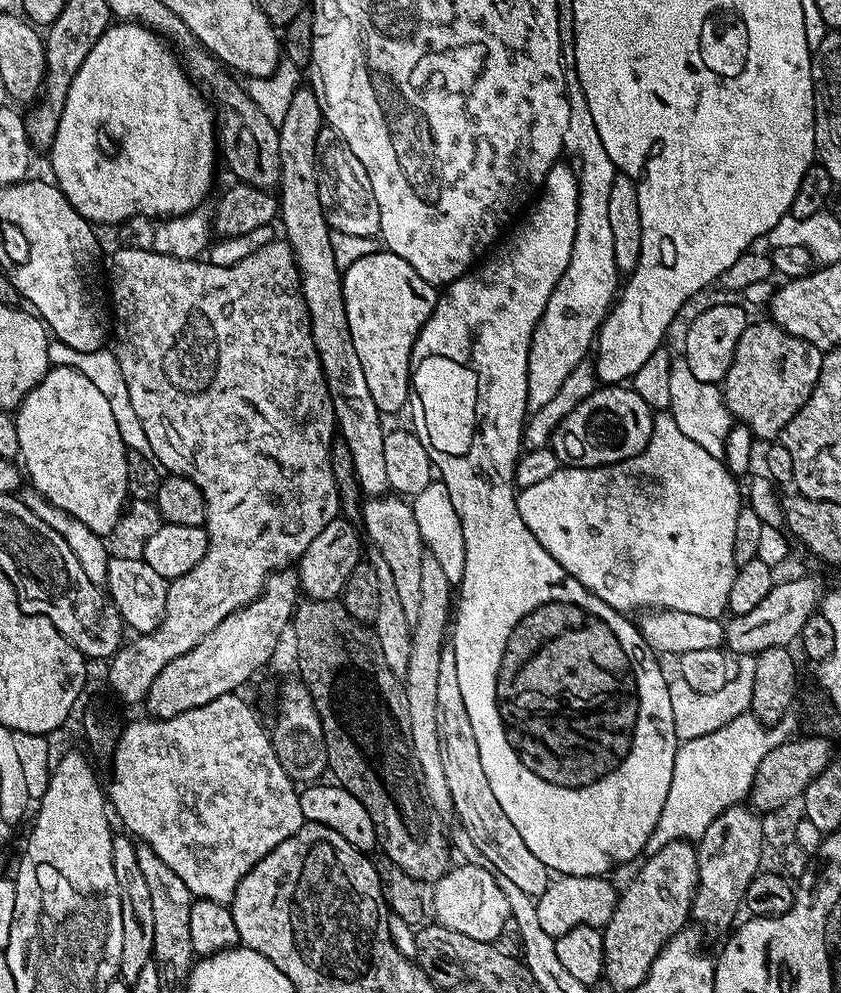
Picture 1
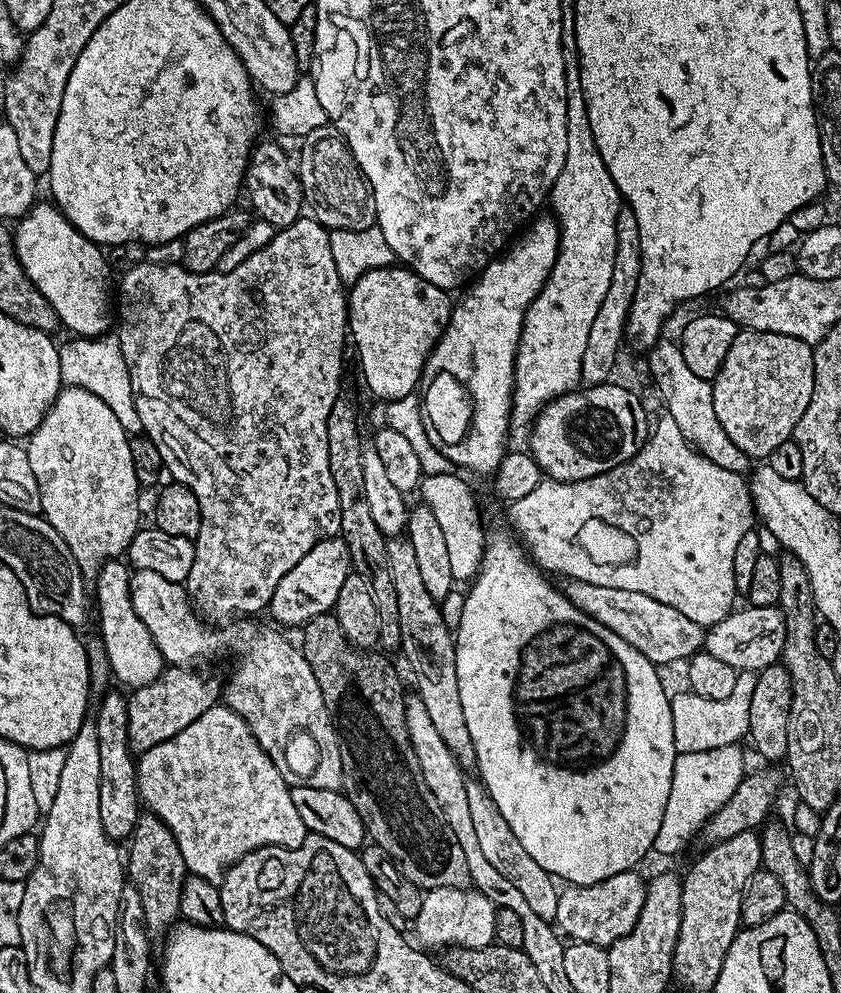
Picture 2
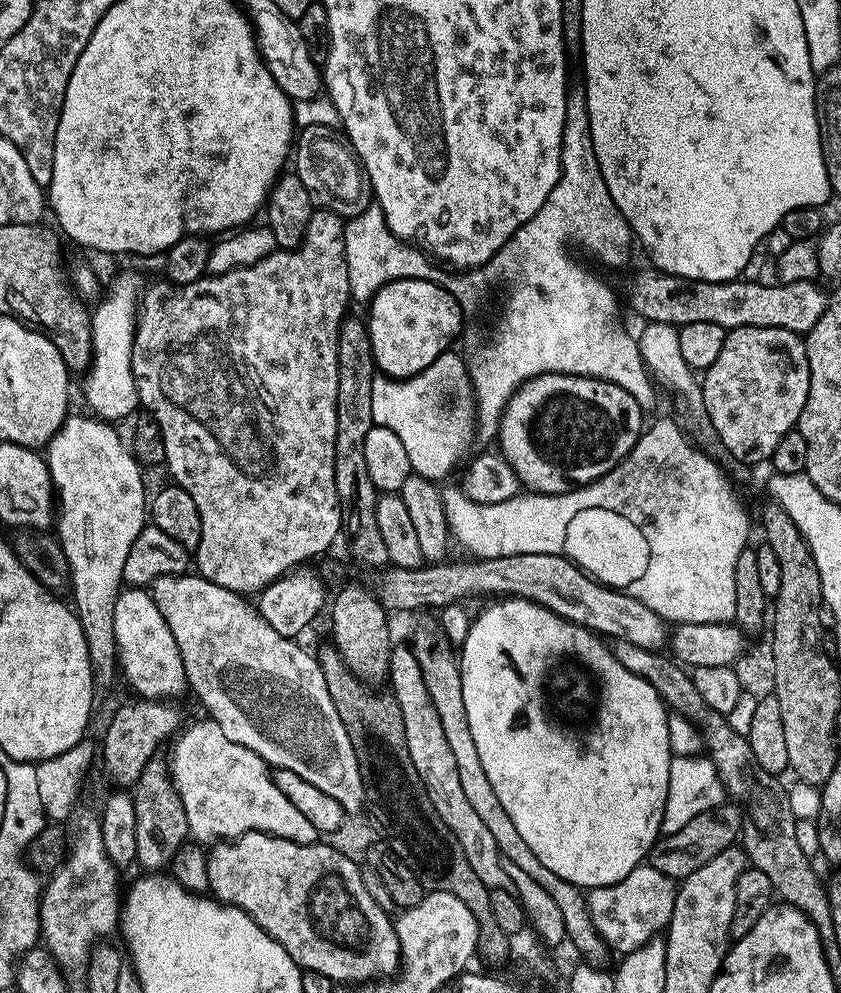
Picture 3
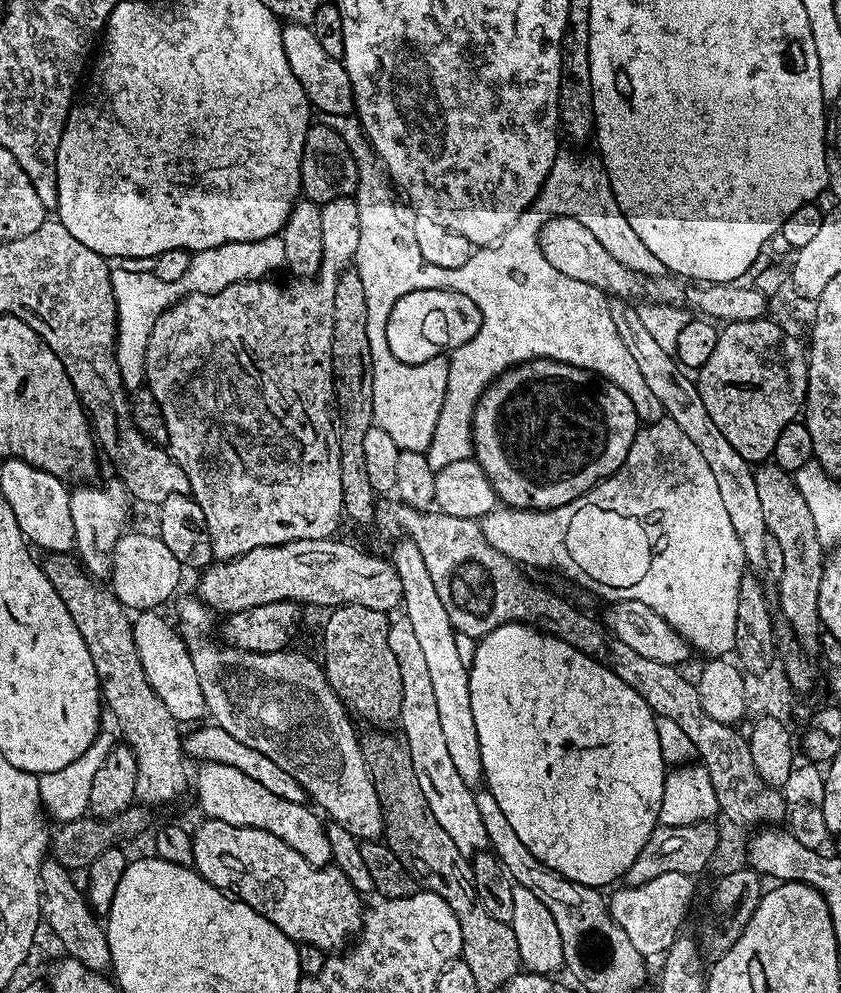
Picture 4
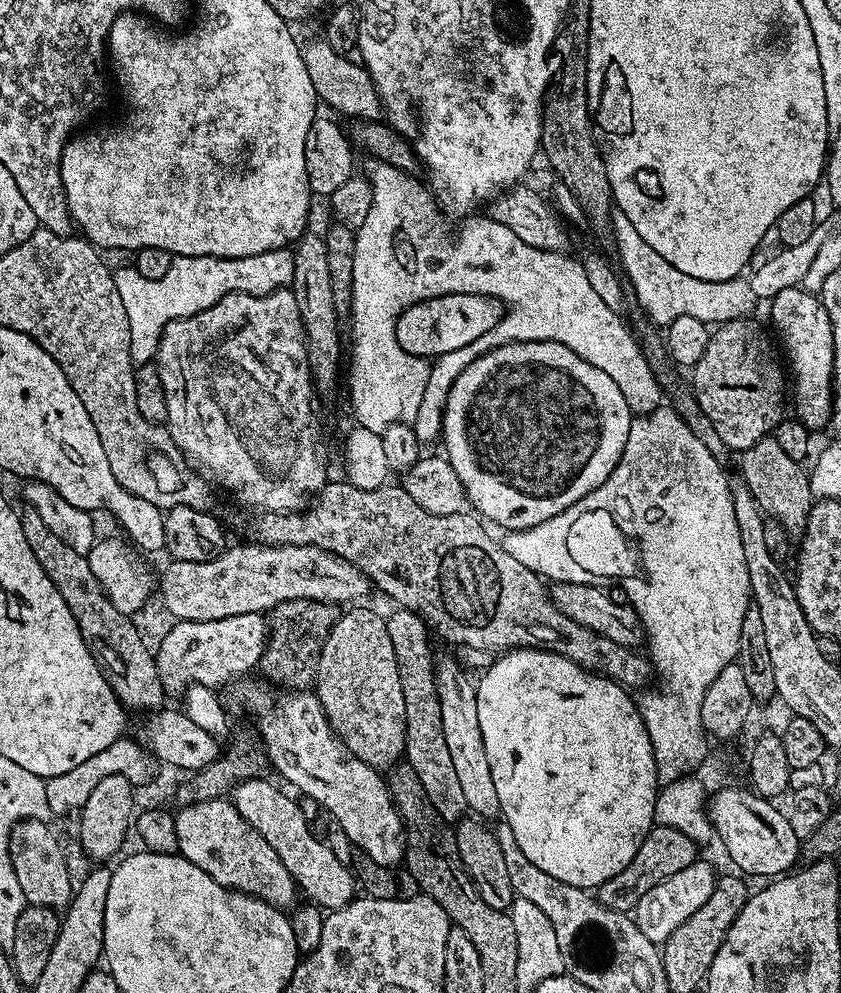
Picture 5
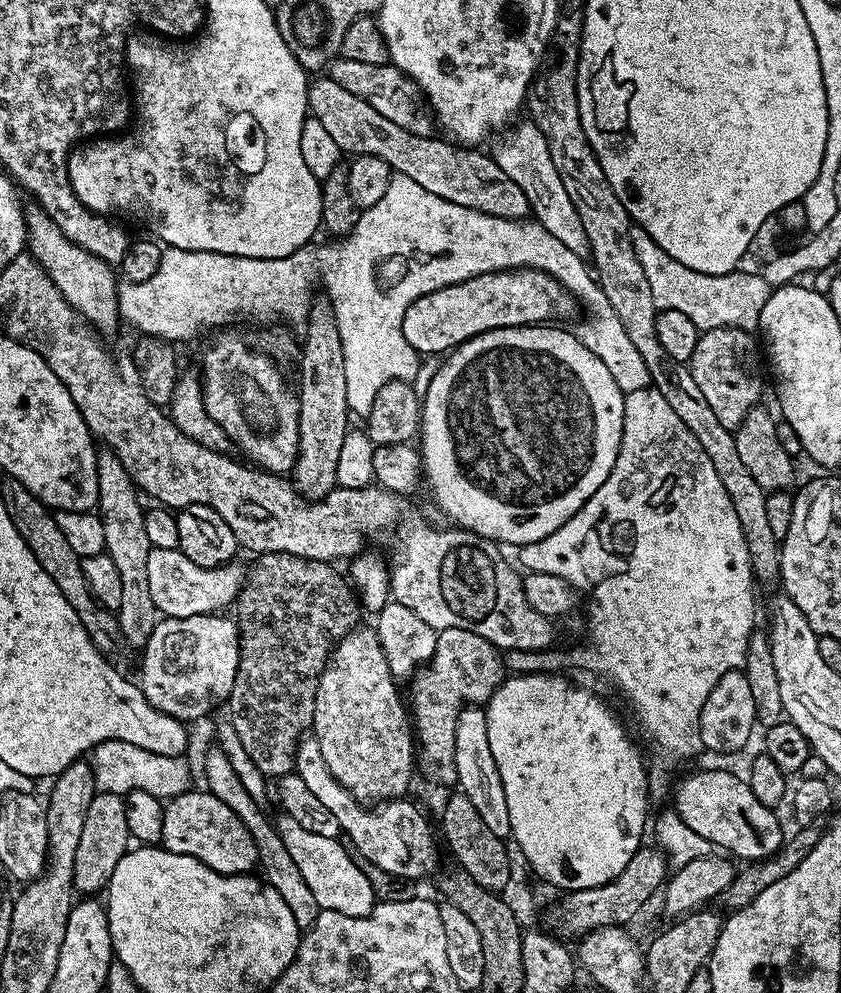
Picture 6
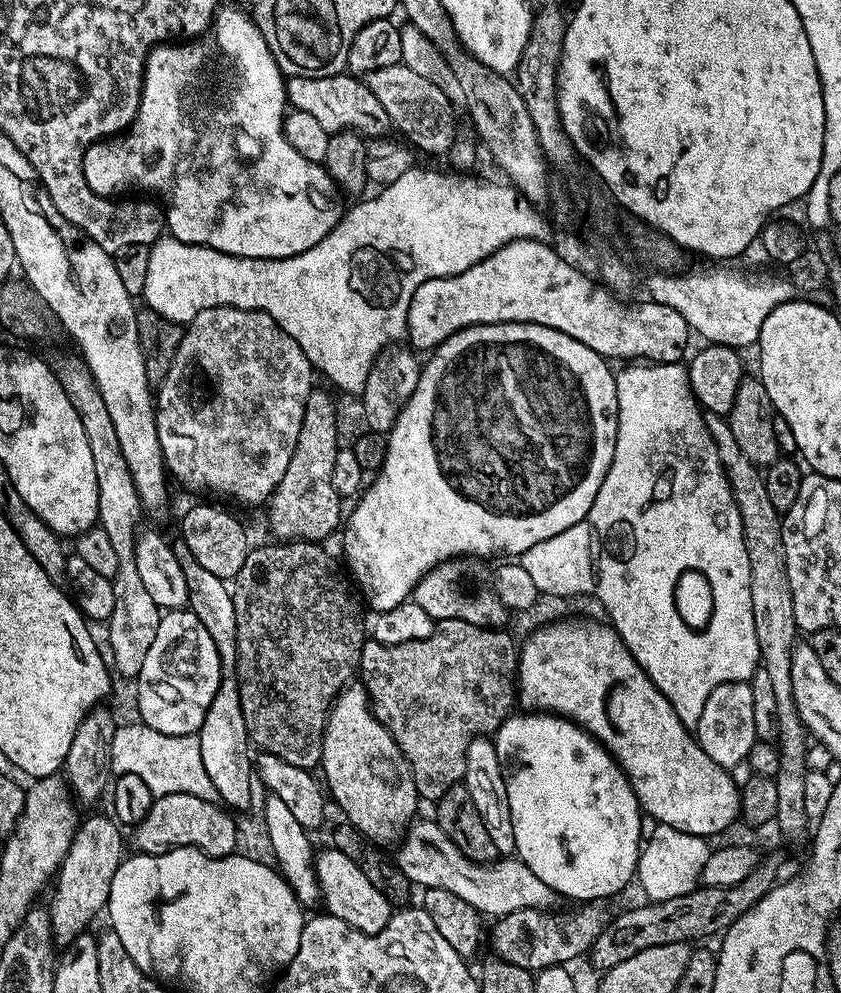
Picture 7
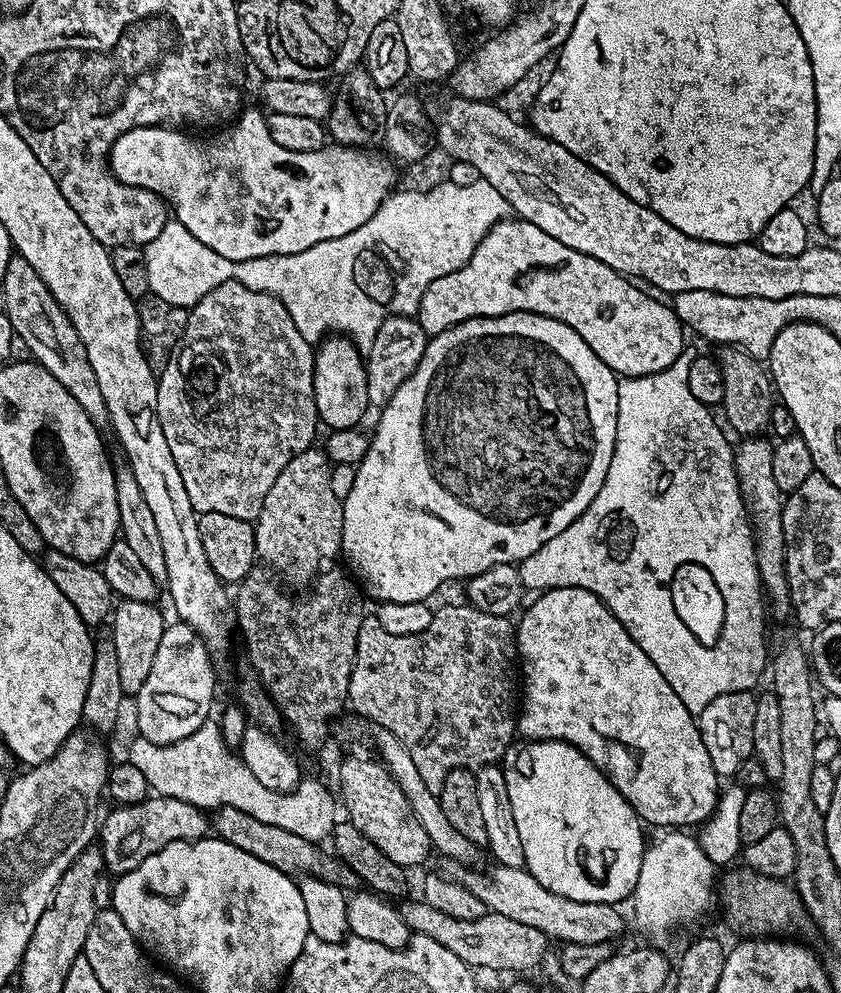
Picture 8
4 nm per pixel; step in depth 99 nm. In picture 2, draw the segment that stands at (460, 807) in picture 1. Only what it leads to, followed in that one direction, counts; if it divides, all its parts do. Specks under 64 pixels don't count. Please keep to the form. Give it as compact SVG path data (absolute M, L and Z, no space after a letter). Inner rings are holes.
M476 778L469 779L467 783L466 799L470 802L474 834L478 834L478 843L482 845L485 858L489 862L494 862L498 874L503 874L506 878L510 878L510 882L514 882L515 888L526 897L526 903L532 907L534 914L538 914L538 918L549 922L555 921L558 898L561 893L557 881L549 872L542 870L542 866L538 866L538 862L534 862L534 858L530 858L530 854L526 854L522 842L518 842L518 838L514 838L514 830L510 830L506 818L502 818L498 806L494 806L483 783Z

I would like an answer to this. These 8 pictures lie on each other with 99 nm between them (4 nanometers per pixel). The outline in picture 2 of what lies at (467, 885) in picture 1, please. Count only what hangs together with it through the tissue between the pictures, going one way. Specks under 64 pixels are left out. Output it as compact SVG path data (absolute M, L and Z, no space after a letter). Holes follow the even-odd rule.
M433 888L425 891L422 910L418 910L416 915L414 921L416 936L421 940L421 942L419 941L421 945L429 944L429 946L424 945L429 949L440 948L439 950L444 950L449 946L457 948L481 948L493 943L496 939L496 910L497 905L475 890L469 890L468 888Z

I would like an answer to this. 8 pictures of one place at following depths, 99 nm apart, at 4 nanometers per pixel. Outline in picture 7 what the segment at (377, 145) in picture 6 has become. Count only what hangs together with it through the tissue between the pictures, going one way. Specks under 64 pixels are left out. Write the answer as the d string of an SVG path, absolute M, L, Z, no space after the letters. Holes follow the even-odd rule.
M341 74L338 76L327 76L326 78L302 78L301 76L289 76L286 80L286 100L292 103L291 107L302 114L310 114L318 123L322 130L328 133L353 131L359 132L365 138L384 138L393 131L392 120L382 110L382 102L374 98L374 94L368 89L367 83L363 79L351 74Z

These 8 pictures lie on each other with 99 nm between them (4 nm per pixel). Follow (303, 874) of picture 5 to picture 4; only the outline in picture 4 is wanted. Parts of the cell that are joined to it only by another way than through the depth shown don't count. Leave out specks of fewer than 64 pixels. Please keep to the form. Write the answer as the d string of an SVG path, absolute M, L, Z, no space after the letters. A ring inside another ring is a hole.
M205 762L200 773L197 776L195 773L194 788L195 784L196 796L200 799L200 808L205 817L230 822L234 826L266 830L274 834L274 838L282 838L282 842L286 842L290 850L298 850L298 854L302 854L302 858L306 858L306 862L316 868L327 868L333 863L332 836L324 829L323 822L315 816L317 813L307 803L286 802L286 798L270 794L266 786L254 782L254 778L229 764Z

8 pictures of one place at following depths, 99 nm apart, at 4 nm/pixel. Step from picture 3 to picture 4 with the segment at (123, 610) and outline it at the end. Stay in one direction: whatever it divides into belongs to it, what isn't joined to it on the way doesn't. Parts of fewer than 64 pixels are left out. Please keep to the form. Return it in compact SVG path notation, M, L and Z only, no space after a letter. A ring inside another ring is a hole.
M156 610L141 611L132 625L134 646L138 646L142 670L146 670L150 686L154 686L154 694L166 702L166 710L170 710L178 722L205 719L208 707L206 698L202 698L202 682L198 682L198 670L194 670L189 645L185 644L183 635L173 625L172 629L160 614Z

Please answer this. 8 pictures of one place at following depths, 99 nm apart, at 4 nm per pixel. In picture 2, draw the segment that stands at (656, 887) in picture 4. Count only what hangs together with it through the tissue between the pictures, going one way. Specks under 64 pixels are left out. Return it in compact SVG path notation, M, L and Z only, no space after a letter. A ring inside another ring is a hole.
M633 870L614 874L614 878L606 878L602 882L565 887L558 898L555 927L565 937L572 936L568 938L573 941L590 942L603 948L608 948L618 938L630 934L634 922L638 922L638 914L642 914L648 893L645 877L640 877L638 873Z

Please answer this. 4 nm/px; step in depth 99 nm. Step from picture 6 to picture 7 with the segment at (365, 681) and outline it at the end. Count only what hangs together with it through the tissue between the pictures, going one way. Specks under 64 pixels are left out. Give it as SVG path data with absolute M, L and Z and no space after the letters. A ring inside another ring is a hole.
M359 683L348 684L332 703L325 724L319 767L324 770L322 780L331 803L336 803L344 811L343 819L347 823L354 825L363 836L367 836L377 845L385 846L384 844L392 843L395 845L417 819L416 807L421 807L422 801L416 794L416 783L410 762L402 754L388 727L372 713L368 693Z

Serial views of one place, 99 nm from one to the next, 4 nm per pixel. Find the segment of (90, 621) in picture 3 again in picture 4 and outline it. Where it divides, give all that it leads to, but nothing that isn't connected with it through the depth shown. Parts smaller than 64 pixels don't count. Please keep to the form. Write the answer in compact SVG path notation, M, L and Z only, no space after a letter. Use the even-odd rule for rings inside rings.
M113 482L113 484L108 484L105 488L84 488L88 486L80 486L72 492L72 497L70 498L70 515L74 518L74 538L76 539L76 547L74 549L75 555L78 557L81 564L83 564L84 569L88 571L89 576L94 576L97 578L104 578L109 575L110 572L110 557L112 551L114 550L114 546L118 542L118 538L124 535L126 529L129 527L128 524L128 504L130 505L130 495L128 493L127 488L124 487L123 484L119 482Z

